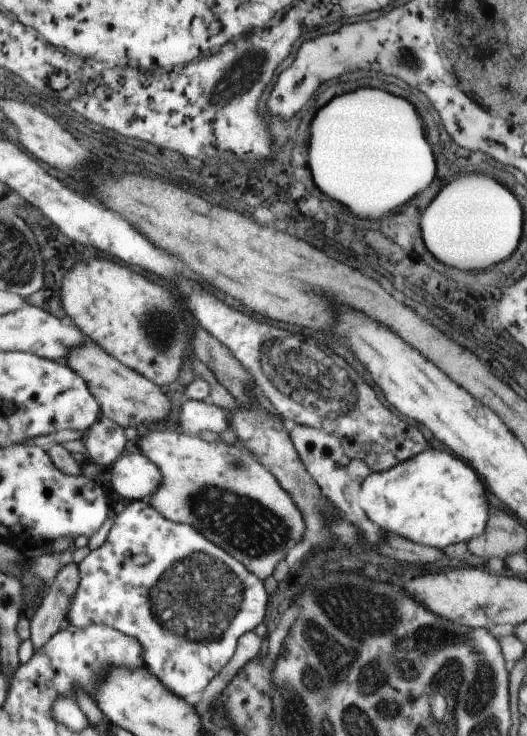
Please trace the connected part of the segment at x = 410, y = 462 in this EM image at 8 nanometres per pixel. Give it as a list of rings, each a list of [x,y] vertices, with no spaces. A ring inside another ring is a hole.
[[[433,448],[420,452],[418,456],[413,456],[390,470],[371,472],[361,484],[359,503],[366,516],[379,526],[382,534],[394,532],[416,544],[434,546],[438,550],[460,542],[468,543],[475,536],[482,535],[489,523],[488,504],[480,478],[459,457]]]

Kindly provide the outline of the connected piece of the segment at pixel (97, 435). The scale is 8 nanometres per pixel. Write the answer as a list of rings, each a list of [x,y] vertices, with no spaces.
[[[102,416],[99,422],[89,429],[86,441],[89,451],[87,460],[111,467],[122,456],[127,442],[124,429],[110,418]]]

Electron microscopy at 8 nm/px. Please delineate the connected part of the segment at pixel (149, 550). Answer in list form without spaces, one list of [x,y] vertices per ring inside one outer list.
[[[135,500],[131,501],[128,506],[124,506],[122,512],[116,516],[106,541],[101,547],[91,551],[80,563],[80,568],[82,584],[80,584],[78,596],[72,602],[72,608],[70,608],[70,614],[68,614],[68,624],[78,626],[78,628],[90,627],[91,624],[111,625],[112,628],[124,632],[126,636],[136,638],[145,649],[144,657],[147,662],[145,667],[163,682],[164,688],[168,688],[170,692],[174,692],[180,698],[185,699],[192,696],[192,694],[200,694],[216,674],[230,662],[240,636],[246,634],[248,630],[254,630],[260,624],[260,620],[264,620],[264,616],[266,616],[268,594],[266,594],[264,584],[260,582],[259,577],[254,576],[252,572],[248,572],[243,562],[240,564],[236,558],[226,554],[222,548],[214,546],[203,533],[192,525],[168,520],[162,513],[156,512],[156,508],[152,508],[152,504],[148,500]]]

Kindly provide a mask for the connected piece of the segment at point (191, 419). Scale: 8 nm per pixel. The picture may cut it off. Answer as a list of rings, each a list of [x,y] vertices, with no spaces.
[[[187,399],[178,412],[179,431],[188,435],[199,435],[201,432],[218,432],[221,434],[229,427],[228,410],[216,406],[211,401]]]

